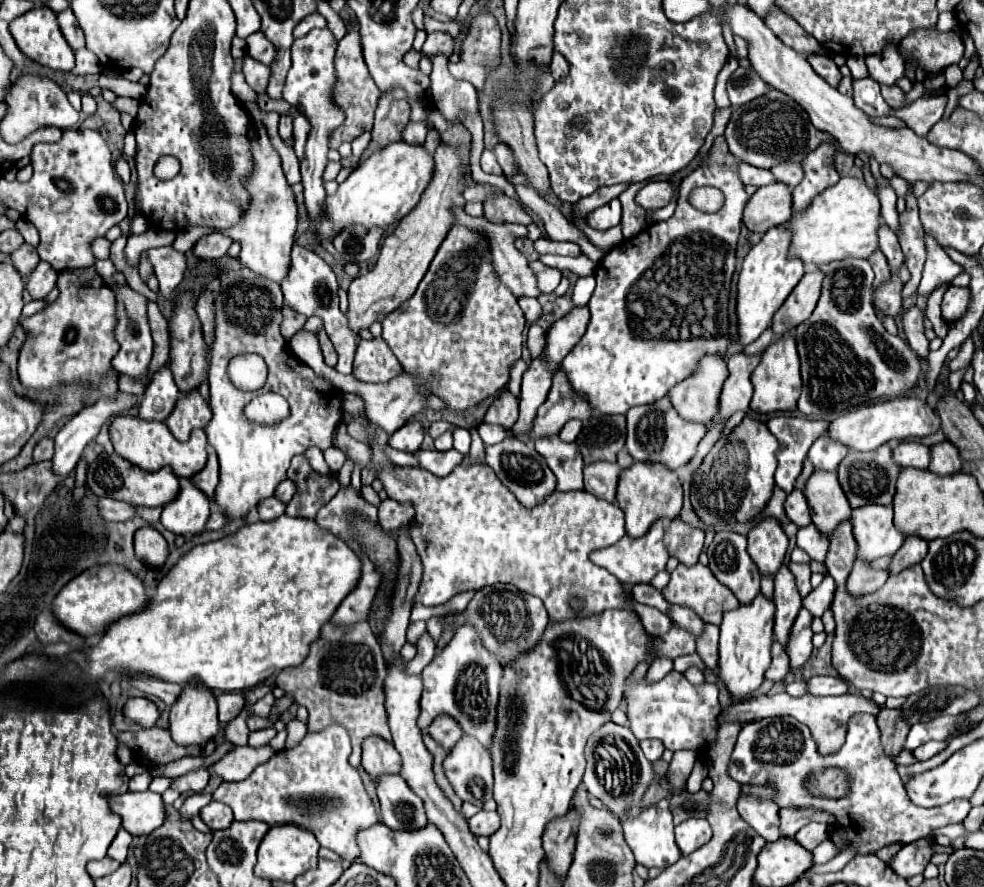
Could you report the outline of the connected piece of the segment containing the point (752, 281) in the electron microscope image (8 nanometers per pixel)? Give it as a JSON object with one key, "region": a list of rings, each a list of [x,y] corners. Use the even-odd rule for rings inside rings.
{"region":[[[778,225],[766,231],[762,241],[748,251],[742,263],[742,271],[738,277],[738,299],[736,299],[738,343],[742,347],[750,345],[760,337],[762,331],[772,327],[774,313],[782,307],[782,303],[786,301],[786,297],[792,293],[792,289],[798,285],[798,281],[806,271],[800,261],[788,259],[788,249],[790,249],[790,233],[786,225]]]}

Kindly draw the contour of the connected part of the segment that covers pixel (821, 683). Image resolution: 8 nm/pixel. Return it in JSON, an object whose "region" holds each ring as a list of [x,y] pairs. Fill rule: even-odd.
{"region":[[[812,677],[806,681],[806,687],[810,695],[844,695],[850,691],[840,677]]]}

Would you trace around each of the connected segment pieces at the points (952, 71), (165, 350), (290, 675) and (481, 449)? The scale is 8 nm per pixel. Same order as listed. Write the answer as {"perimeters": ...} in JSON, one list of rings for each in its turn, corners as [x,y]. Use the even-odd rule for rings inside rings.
{"perimeters":[[[[950,65],[946,67],[946,81],[944,81],[944,89],[956,87],[962,81],[962,71],[958,65]]],[[[148,301],[148,321],[150,321],[152,339],[154,339],[154,357],[152,357],[150,373],[148,373],[148,377],[150,377],[154,373],[154,369],[160,369],[170,359],[170,333],[168,333],[166,319],[162,317],[158,305],[152,301]]],[[[368,621],[352,625],[350,629],[334,629],[334,625],[326,623],[320,631],[320,637],[310,645],[308,657],[300,665],[286,667],[284,671],[280,671],[276,685],[280,685],[286,691],[285,696],[294,697],[294,701],[298,705],[304,705],[308,709],[308,729],[310,731],[324,729],[326,725],[330,725],[334,721],[346,725],[346,729],[350,731],[350,739],[352,739],[350,765],[360,767],[362,741],[366,737],[378,735],[388,743],[392,741],[388,717],[386,717],[386,709],[384,709],[384,679],[386,679],[386,673],[388,673],[388,669],[382,661],[382,651],[378,649],[378,639],[370,631]]],[[[468,427],[471,434],[471,447],[469,457],[472,459],[472,465],[485,464],[485,446],[475,427]]]]}

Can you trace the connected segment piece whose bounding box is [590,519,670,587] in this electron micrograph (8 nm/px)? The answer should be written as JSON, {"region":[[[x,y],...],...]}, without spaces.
{"region":[[[658,519],[658,521],[654,521],[654,525],[648,529],[646,535],[636,537],[636,539],[624,535],[618,543],[614,543],[614,545],[610,545],[610,547],[602,547],[602,549],[592,551],[592,553],[590,553],[590,559],[592,559],[596,565],[608,569],[614,577],[618,577],[620,581],[624,581],[624,585],[628,585],[628,587],[632,587],[632,585],[636,585],[636,583],[650,583],[650,581],[654,579],[654,575],[666,567],[666,561],[668,561],[668,557],[670,557],[668,551],[666,551],[666,547],[664,547],[662,537],[664,537],[664,527],[662,527],[662,521]]]}

